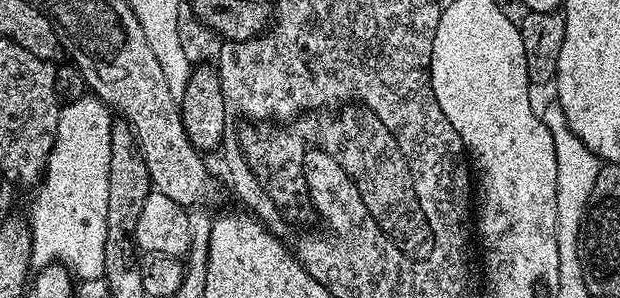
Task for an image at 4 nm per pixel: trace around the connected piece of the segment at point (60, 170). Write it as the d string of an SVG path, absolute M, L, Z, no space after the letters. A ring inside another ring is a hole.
M85 94L73 104L65 103L60 110L56 141L48 155L44 179L35 189L32 209L26 213L28 227L32 230L32 263L37 269L49 264L62 264L77 281L103 280L106 262L106 206L110 202L110 138L113 113L98 97Z

